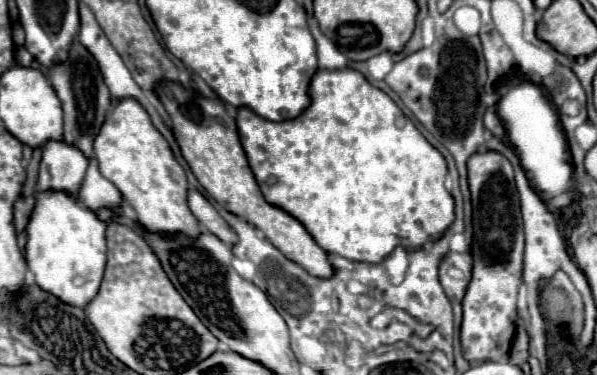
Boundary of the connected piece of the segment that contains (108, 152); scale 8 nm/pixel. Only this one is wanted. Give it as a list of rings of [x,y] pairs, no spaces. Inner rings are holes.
[[[127,98],[111,112],[101,132],[95,138],[95,158],[101,174],[111,180],[121,196],[137,210],[139,222],[149,232],[167,232],[183,236],[199,236],[201,226],[187,204],[187,176],[185,170],[173,158],[167,140],[153,128],[149,114],[143,106]]]

